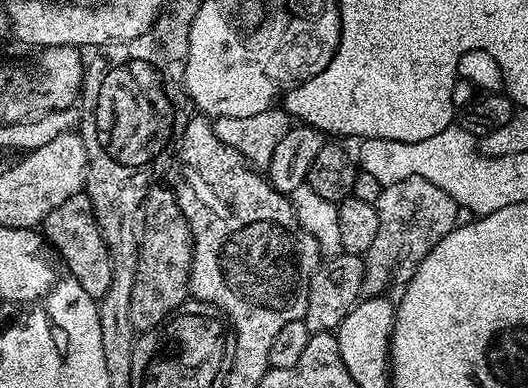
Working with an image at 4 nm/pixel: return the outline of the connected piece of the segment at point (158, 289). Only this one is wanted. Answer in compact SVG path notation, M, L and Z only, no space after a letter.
M161 183L153 184L149 189L148 194L144 196L144 204L142 206L142 232L139 234L140 238L140 254L138 255L138 271L136 272L136 278L134 279L134 295L130 297L130 321L132 325L138 331L147 331L149 329L156 329L164 321L167 321L171 317L172 312L176 310L185 301L189 300L190 290L188 287L188 280L190 279L190 271L192 270L192 232L188 226L188 221L184 217L182 207L178 207L178 199L175 192L171 188L168 189Z

